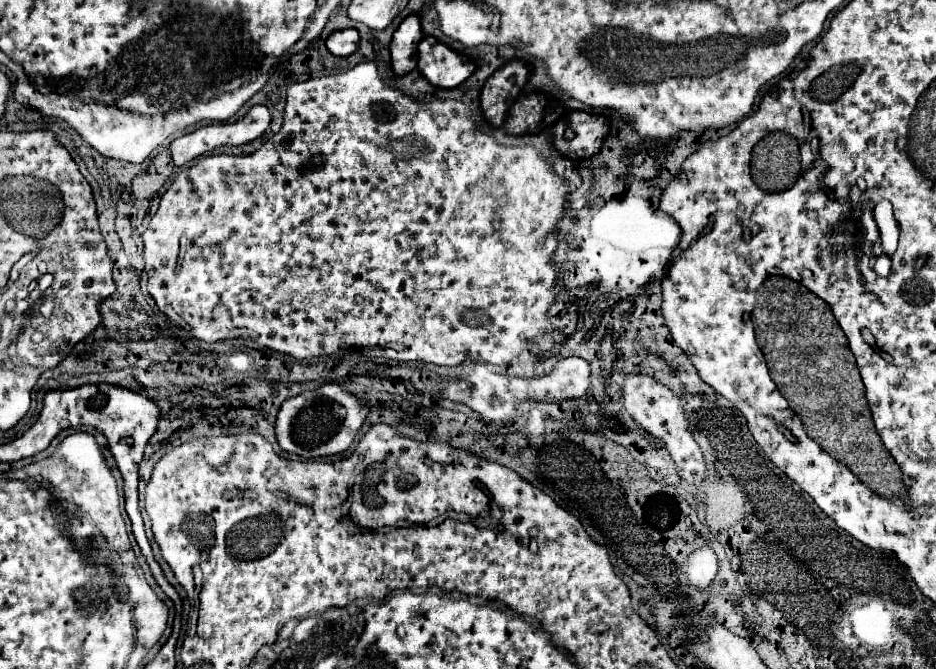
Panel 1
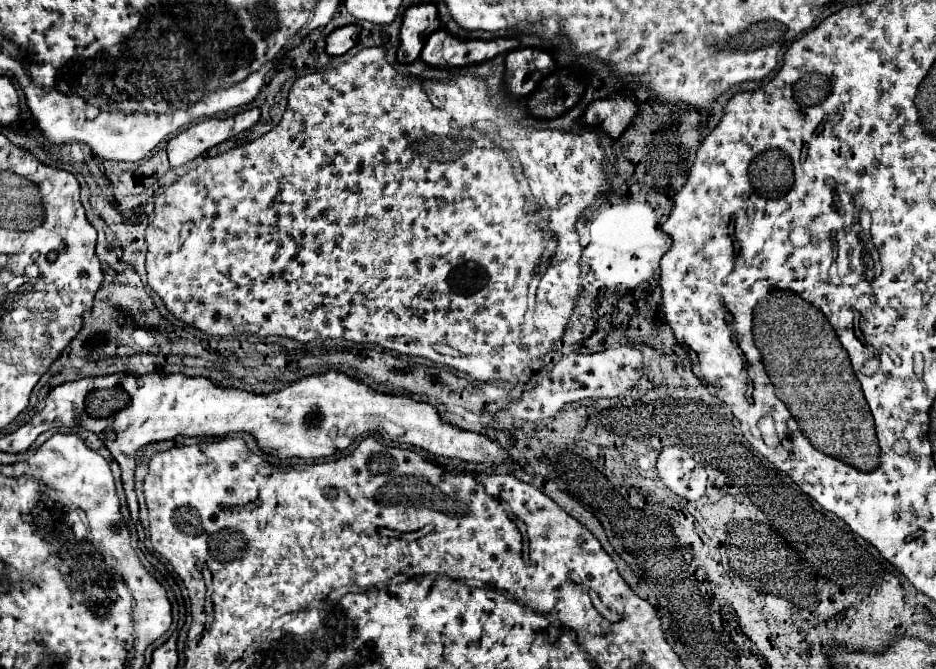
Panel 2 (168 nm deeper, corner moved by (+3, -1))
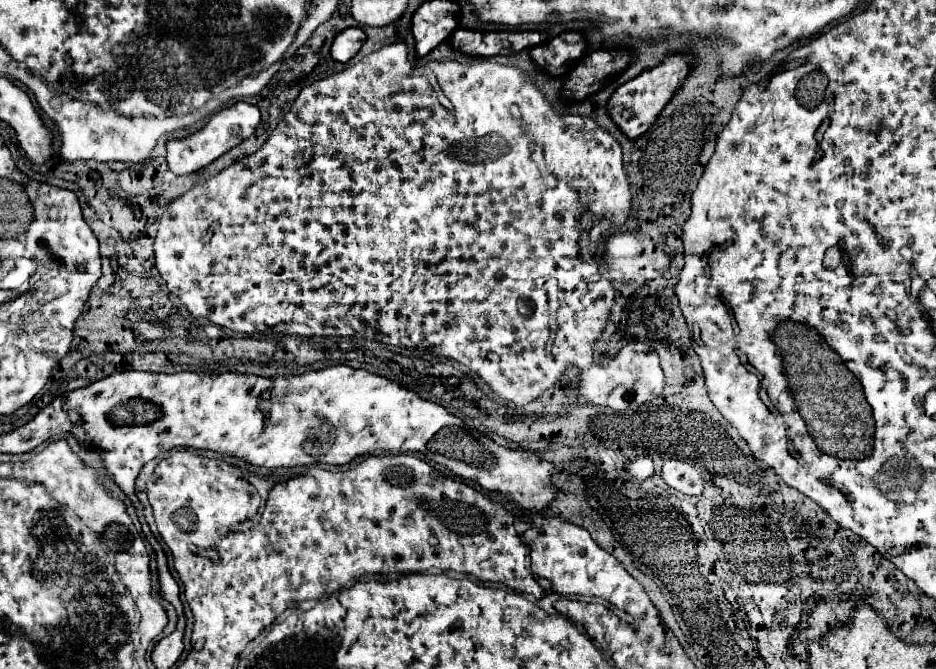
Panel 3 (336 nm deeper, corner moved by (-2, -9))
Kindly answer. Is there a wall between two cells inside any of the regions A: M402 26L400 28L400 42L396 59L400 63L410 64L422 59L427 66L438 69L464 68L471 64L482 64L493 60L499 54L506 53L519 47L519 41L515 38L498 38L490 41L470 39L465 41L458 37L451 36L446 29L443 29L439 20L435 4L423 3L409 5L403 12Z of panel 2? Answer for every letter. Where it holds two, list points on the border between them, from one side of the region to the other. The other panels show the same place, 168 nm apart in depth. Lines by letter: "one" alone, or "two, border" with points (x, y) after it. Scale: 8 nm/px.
A: two, border (441, 28), (434, 31), (425, 40), (419, 53), (419, 58)

